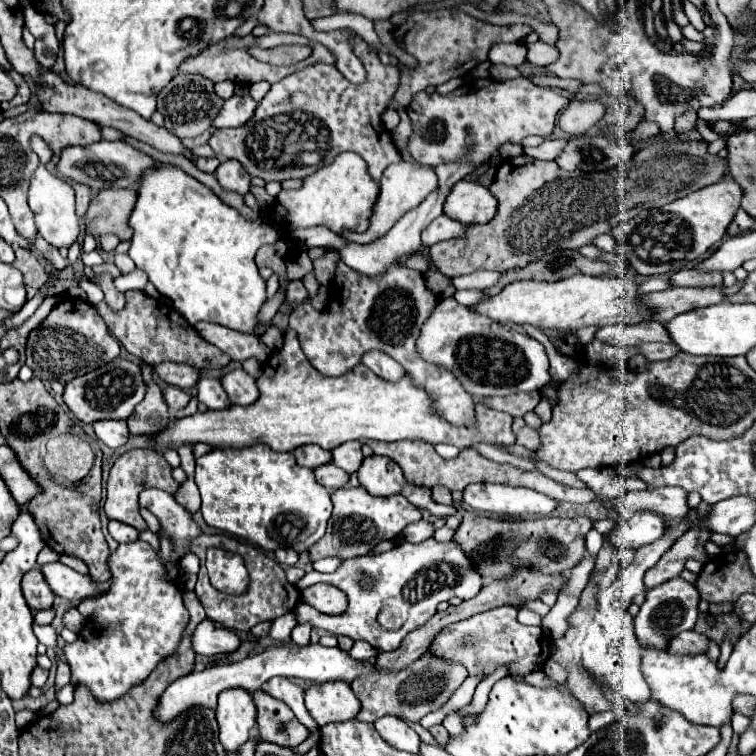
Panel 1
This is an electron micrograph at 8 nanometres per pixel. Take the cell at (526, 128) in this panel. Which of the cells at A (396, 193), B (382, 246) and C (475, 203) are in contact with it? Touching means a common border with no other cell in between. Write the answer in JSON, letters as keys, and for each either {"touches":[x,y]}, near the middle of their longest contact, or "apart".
{"A":{"touches":[423,163]},"B":{"touches":[449,162]},"C":"apart"}

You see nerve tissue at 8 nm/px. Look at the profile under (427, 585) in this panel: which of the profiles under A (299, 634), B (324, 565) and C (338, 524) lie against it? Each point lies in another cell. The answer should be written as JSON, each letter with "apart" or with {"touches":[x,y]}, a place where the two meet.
{"A":{"touches":[306,622]},"B":{"touches":[328,572]},"C":{"touches":[356,556]}}

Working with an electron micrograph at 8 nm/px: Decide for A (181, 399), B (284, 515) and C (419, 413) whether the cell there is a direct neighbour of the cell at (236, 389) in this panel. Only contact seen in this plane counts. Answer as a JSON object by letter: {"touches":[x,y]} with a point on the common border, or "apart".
{"A":"apart","B":"apart","C":{"touches":[251,403]}}

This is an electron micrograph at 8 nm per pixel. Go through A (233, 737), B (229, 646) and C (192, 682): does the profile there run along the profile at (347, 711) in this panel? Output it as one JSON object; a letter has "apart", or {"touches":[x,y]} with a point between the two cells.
{"A":"apart","B":"apart","C":{"touches":[330,681]}}

